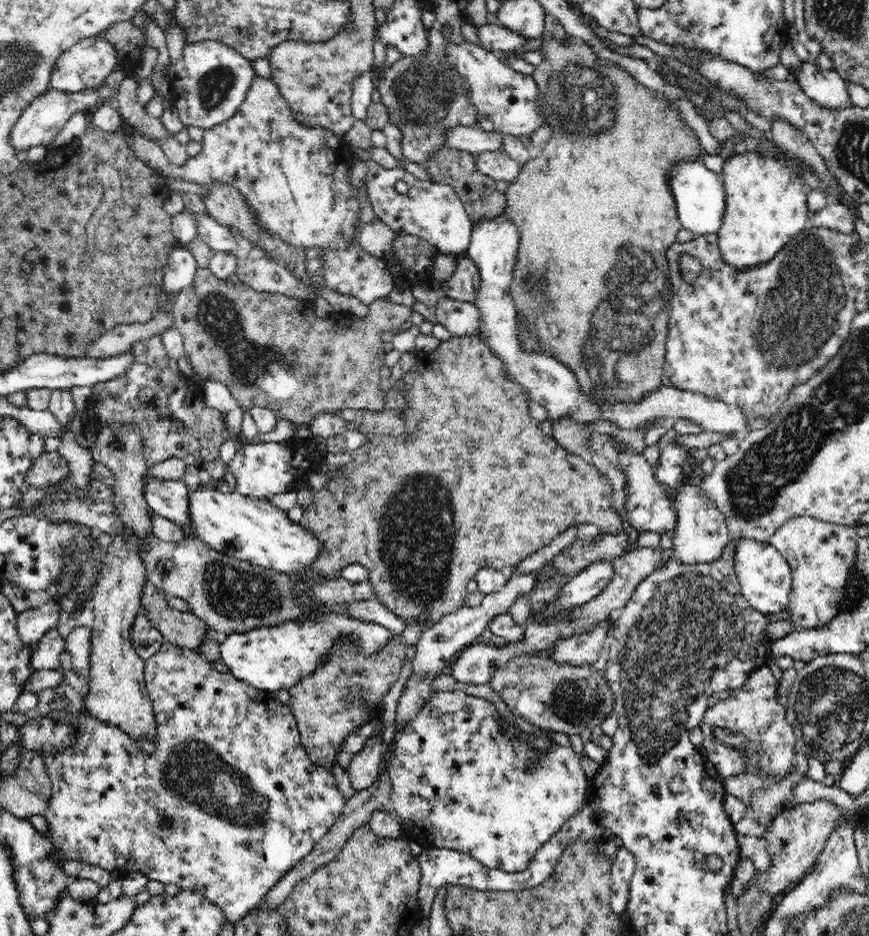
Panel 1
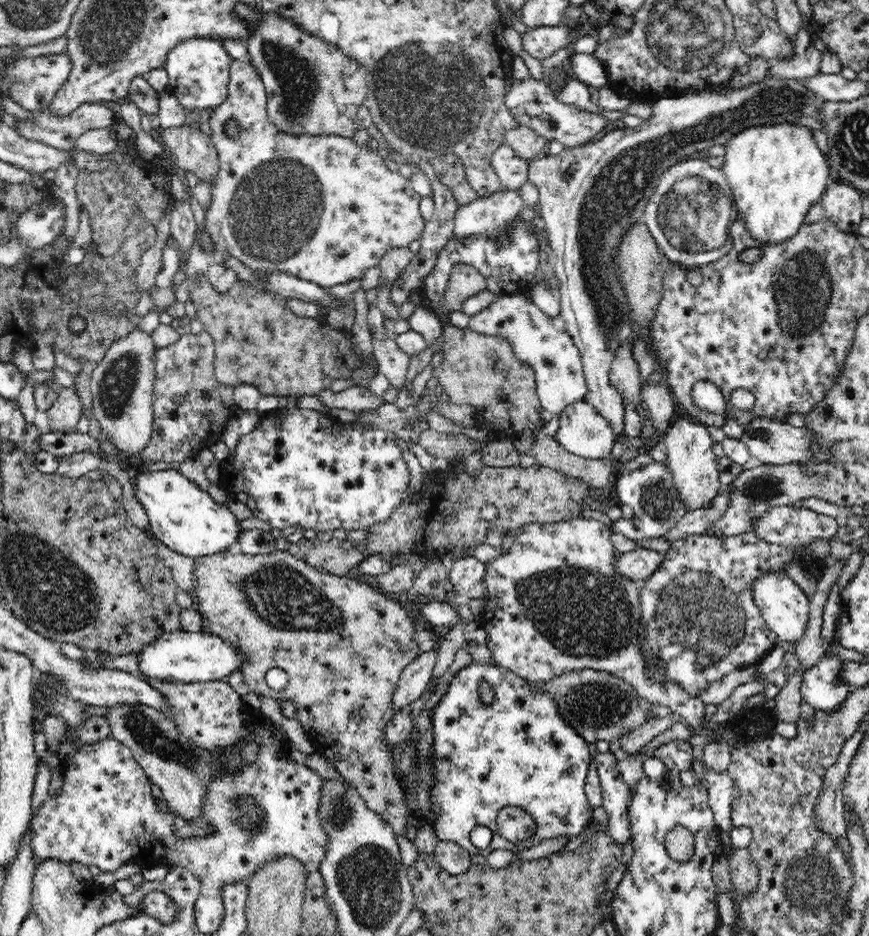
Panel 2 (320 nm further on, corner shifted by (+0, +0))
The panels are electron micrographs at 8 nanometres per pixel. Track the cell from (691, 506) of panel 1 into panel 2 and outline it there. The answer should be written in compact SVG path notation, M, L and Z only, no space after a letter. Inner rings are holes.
M679 415L664 433L665 454L667 468L673 475L681 509L686 511L711 508L711 500L722 490L718 460L713 452L714 440L710 437L706 427L698 424L690 417Z

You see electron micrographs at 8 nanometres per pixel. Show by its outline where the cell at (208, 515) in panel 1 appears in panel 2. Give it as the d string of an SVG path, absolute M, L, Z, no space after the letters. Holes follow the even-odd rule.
M140 467L135 471L135 477L132 478L135 496L146 510L150 530L168 549L196 560L226 552L238 540L240 526L226 504L216 502L211 494L179 471L150 472Z

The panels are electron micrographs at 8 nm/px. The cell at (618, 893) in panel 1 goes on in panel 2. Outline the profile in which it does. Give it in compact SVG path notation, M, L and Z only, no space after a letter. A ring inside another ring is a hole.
M597 751L593 758L601 782L602 807L608 814L608 826L605 832L623 846L631 837L627 812L630 788L618 773L617 760L613 753Z

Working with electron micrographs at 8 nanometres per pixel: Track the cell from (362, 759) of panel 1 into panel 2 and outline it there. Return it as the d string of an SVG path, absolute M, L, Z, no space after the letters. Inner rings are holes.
M435 648L420 653L416 660L404 668L398 687L392 696L392 707L396 712L414 700L418 700L421 694L428 689L436 661L437 651Z

